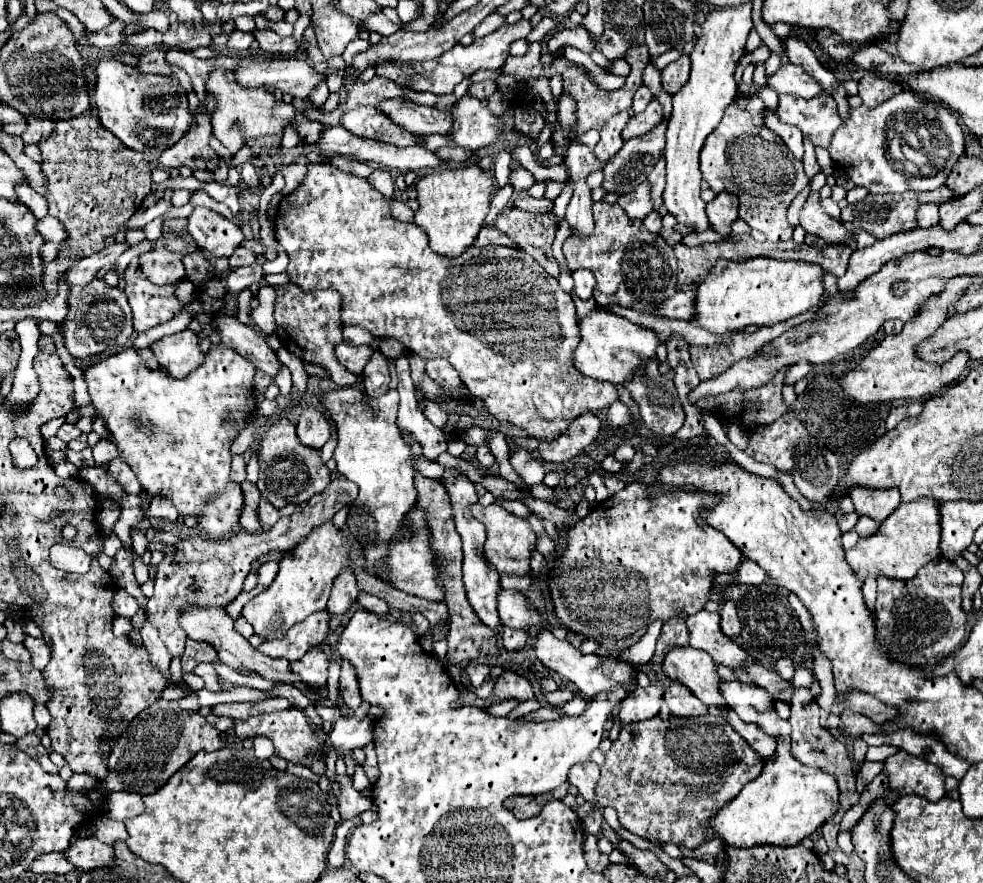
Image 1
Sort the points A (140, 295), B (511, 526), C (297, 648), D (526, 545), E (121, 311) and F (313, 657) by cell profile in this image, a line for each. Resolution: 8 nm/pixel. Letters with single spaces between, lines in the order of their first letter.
A
B D
C
E
F

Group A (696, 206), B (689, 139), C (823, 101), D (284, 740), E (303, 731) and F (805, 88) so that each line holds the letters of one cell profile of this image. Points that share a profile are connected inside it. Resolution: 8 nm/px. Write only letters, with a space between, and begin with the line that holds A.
A B
C
D E
F

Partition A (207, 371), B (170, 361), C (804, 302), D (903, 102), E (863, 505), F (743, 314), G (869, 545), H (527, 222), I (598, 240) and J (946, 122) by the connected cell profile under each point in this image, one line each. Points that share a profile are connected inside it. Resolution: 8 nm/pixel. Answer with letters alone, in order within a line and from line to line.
A
B
C F
D J
E
G
H
I

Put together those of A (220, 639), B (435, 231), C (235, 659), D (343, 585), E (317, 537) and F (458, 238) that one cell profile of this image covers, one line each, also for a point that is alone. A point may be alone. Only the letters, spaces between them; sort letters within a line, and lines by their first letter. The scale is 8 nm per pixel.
A C
B F
D
E

